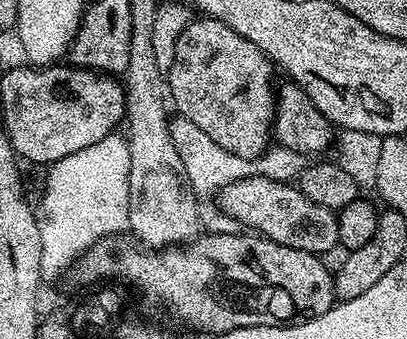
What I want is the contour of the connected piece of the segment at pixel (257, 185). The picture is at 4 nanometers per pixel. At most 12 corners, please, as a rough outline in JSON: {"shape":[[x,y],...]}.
{"shape":[[259,174],[221,188],[219,211],[294,250],[339,245],[337,213]]}

